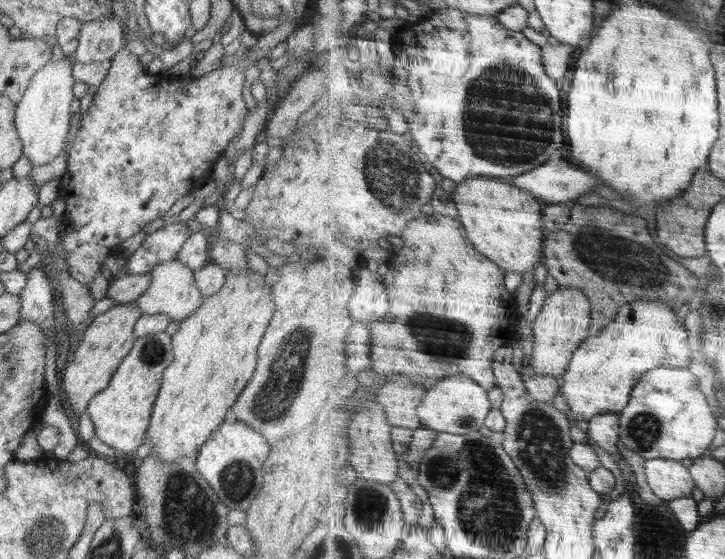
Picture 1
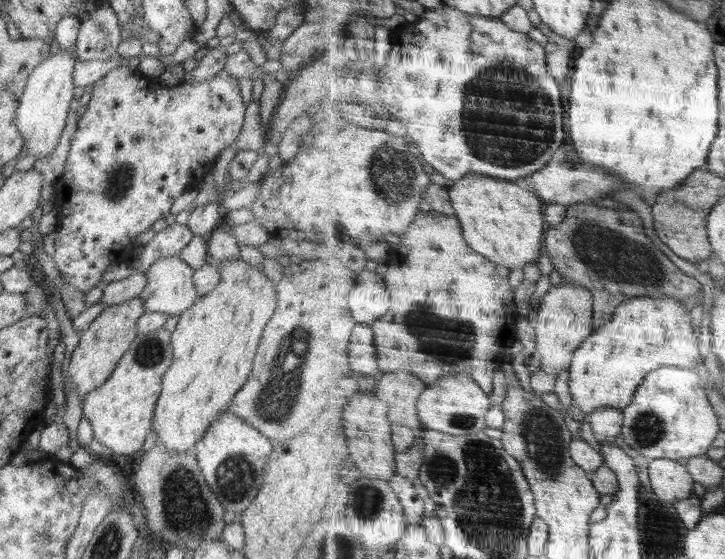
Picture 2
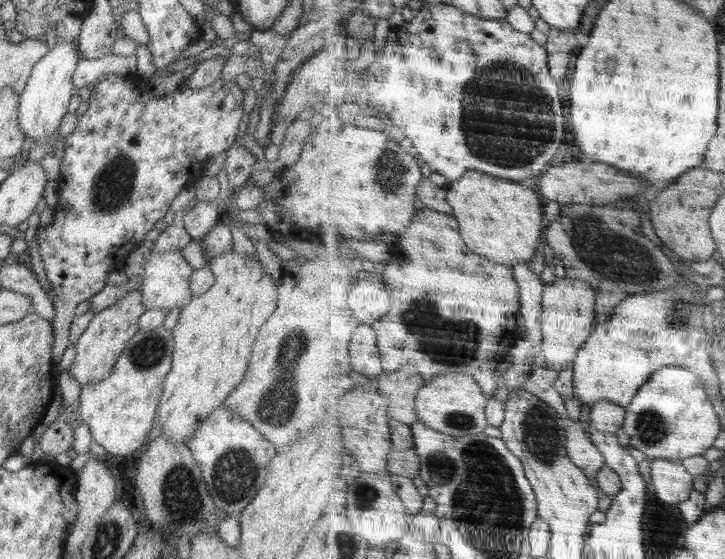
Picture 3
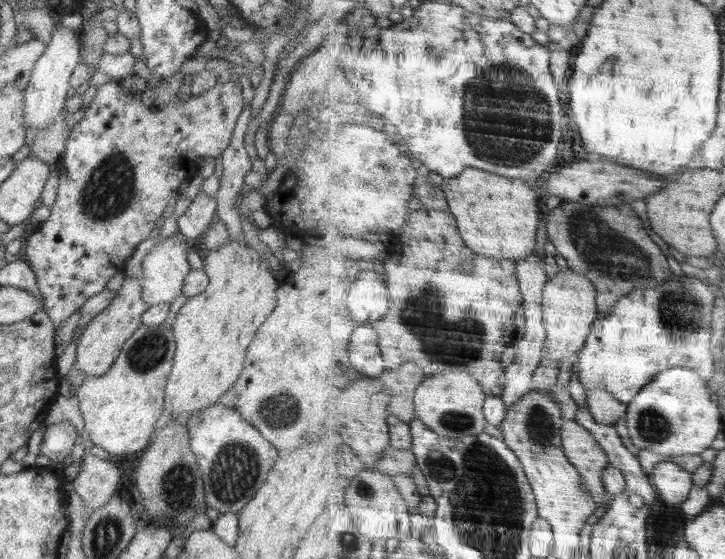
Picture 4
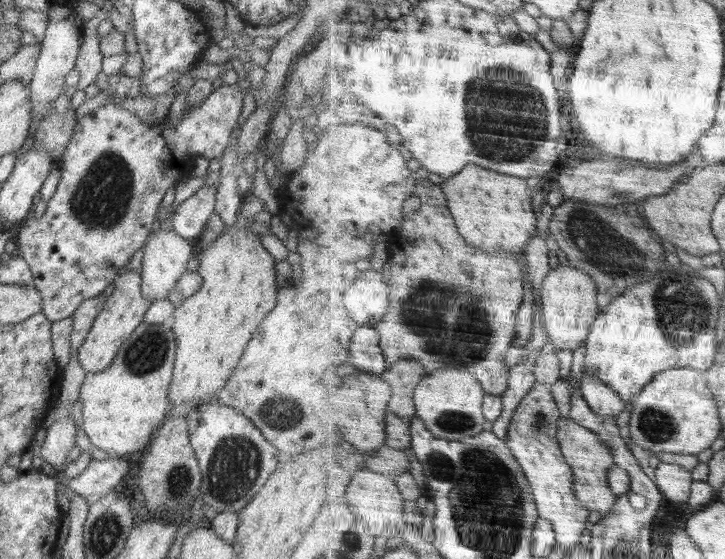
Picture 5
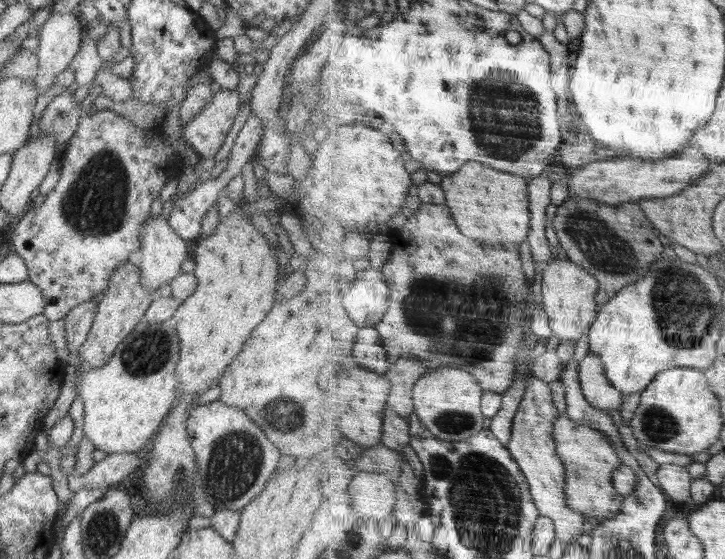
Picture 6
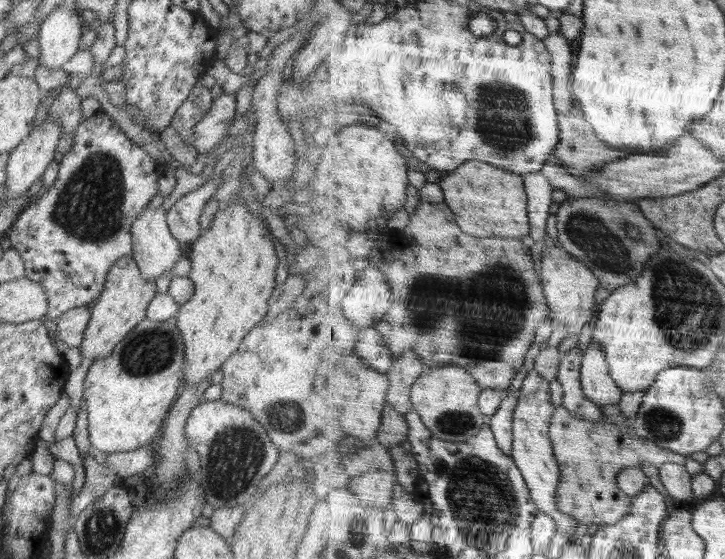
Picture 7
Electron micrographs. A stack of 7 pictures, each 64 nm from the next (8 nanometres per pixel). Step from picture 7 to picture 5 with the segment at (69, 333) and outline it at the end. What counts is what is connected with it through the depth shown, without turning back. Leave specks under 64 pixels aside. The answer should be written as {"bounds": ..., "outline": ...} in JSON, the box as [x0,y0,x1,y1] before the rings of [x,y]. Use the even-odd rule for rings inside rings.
{"bounds":[57,295,107,409],"outline":[[[98,295],[94,298],[85,300],[78,310],[72,314],[72,335],[70,338],[70,360],[69,363],[63,368],[64,375],[61,383],[61,394],[57,403],[58,409],[68,402],[76,402],[80,395],[80,388],[84,384],[84,378],[86,378],[86,371],[81,367],[78,361],[78,349],[84,343],[86,334],[92,327],[92,322],[95,320],[95,316],[103,309],[104,302],[107,297]]]}

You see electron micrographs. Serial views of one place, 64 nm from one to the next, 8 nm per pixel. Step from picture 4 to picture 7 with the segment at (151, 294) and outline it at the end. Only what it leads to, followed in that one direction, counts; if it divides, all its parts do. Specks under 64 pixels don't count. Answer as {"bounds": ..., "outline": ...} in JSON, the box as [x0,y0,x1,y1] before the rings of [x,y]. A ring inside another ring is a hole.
{"bounds":[130,207,182,281],"outline":[[[146,207],[130,227],[132,235],[132,252],[130,255],[133,256],[142,278],[147,281],[155,281],[164,273],[172,273],[176,261],[182,258],[181,242],[178,242],[178,239],[172,236],[165,213],[166,211],[162,207],[157,209]]]}

